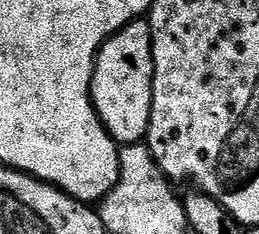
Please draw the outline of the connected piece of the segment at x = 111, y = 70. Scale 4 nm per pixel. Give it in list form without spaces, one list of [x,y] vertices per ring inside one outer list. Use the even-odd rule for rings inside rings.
[[[146,20],[130,21],[121,31],[117,31],[99,49],[95,60],[95,70],[91,80],[91,101],[95,105],[95,114],[103,121],[107,134],[120,146],[142,142],[147,135],[151,118],[151,100],[153,99],[153,43],[151,27]]]

